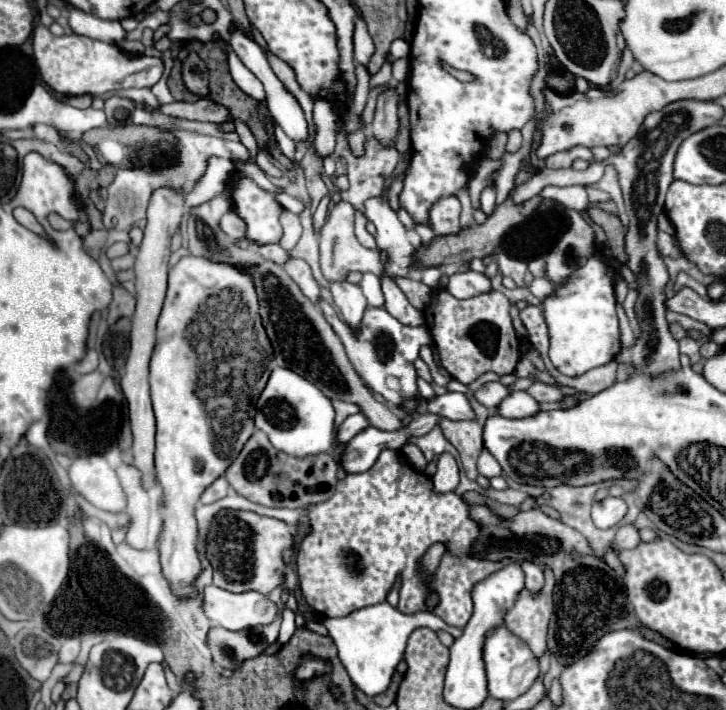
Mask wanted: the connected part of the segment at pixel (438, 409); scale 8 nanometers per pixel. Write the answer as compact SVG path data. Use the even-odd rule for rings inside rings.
M445 393L431 401L423 401L429 413L437 413L451 420L471 420L475 418L473 409L465 393Z

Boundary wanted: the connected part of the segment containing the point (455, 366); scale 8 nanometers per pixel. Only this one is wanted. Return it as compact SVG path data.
M447 289L435 291L429 303L429 309L423 311L425 325L433 337L433 343L439 351L441 367L451 373L453 379L469 385L487 371L501 375L513 373L519 361L519 337L515 335L509 299L499 293L483 293L471 299L455 299Z

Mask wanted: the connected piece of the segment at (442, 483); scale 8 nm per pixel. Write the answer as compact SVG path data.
M451 453L439 455L437 473L433 475L433 485L435 485L435 491L439 491L439 493L455 491L455 487L459 485L459 467Z

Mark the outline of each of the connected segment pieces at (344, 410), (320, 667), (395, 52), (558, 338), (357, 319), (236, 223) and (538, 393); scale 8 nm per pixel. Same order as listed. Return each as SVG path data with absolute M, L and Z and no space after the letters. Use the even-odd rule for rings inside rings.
M333 401L333 407L337 411L337 419L335 419L335 431L339 429L339 425L345 421L345 417L349 417L351 413L357 413L359 407L355 403L343 403L343 401Z
M311 655L303 657L303 663L299 667L299 671L295 671L295 677L299 681L307 681L311 679L311 675L323 675L329 671L327 663L319 663L319 659L311 659Z
M402 38L393 41L390 47L390 54L396 60L406 56L410 52L410 45Z
M593 255L567 283L559 285L555 295L543 301L543 315L549 327L551 363L565 375L583 375L585 371L605 365L621 351L619 323L615 313L615 289L611 279L615 269L607 267L601 255Z
M331 283L331 293L335 299L335 305L341 309L343 321L351 327L351 329L359 329L361 327L361 319L365 315L365 309L369 307L363 291L359 285L353 283Z
M227 211L221 217L219 227L229 239L243 239L243 221L235 215L235 211Z
M535 381L527 393L531 397L535 397L539 403L559 403L565 399L565 393L563 389L559 387L553 387L553 385L547 385L547 383L541 383L541 381Z

